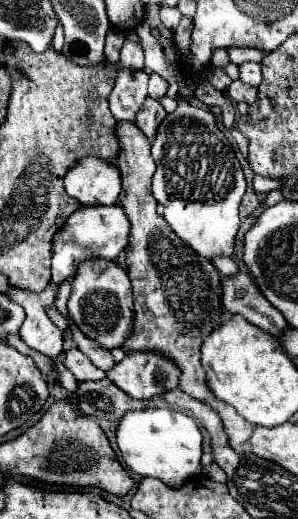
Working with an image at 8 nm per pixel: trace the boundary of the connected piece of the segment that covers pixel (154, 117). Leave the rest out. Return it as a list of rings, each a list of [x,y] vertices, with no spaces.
[[[146,97],[144,105],[140,107],[140,111],[138,111],[138,115],[136,115],[136,125],[138,125],[138,127],[142,129],[142,133],[152,141],[154,135],[156,135],[156,129],[158,129],[158,125],[162,123],[164,117],[166,117],[166,111],[162,109],[160,101]]]

